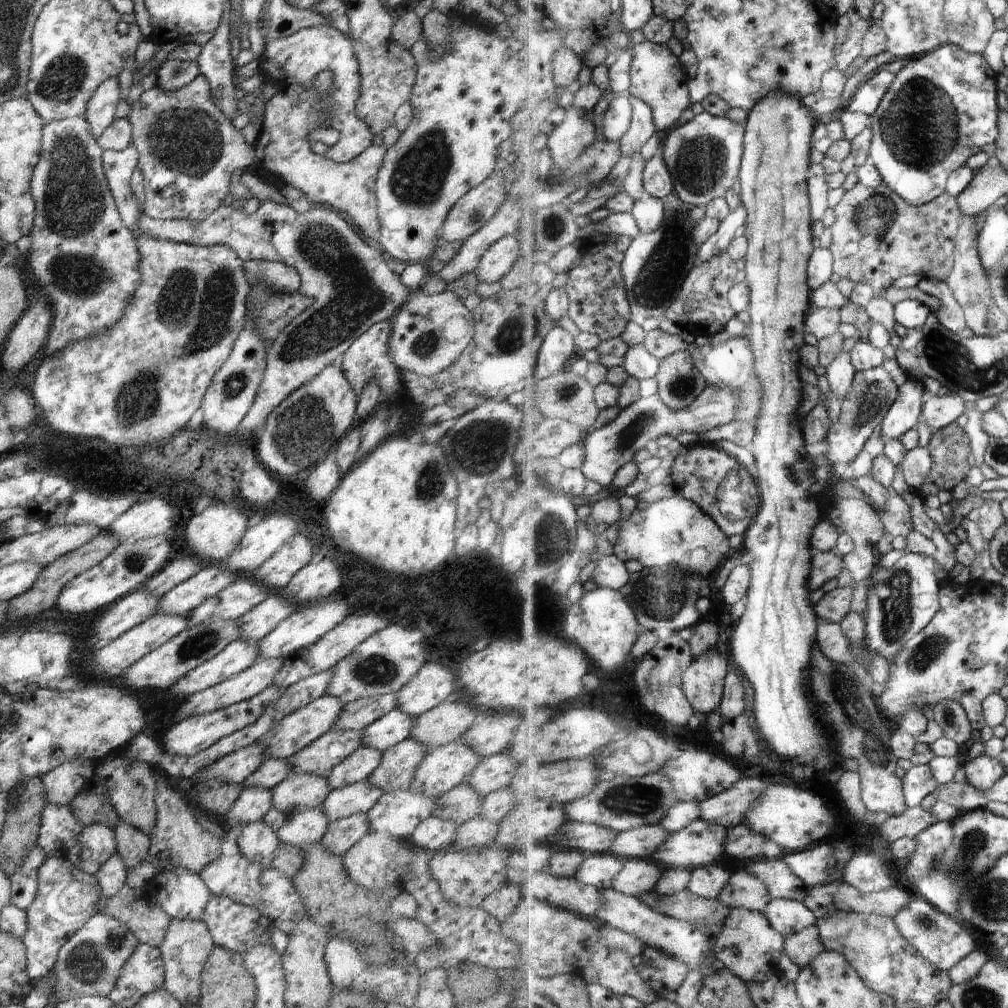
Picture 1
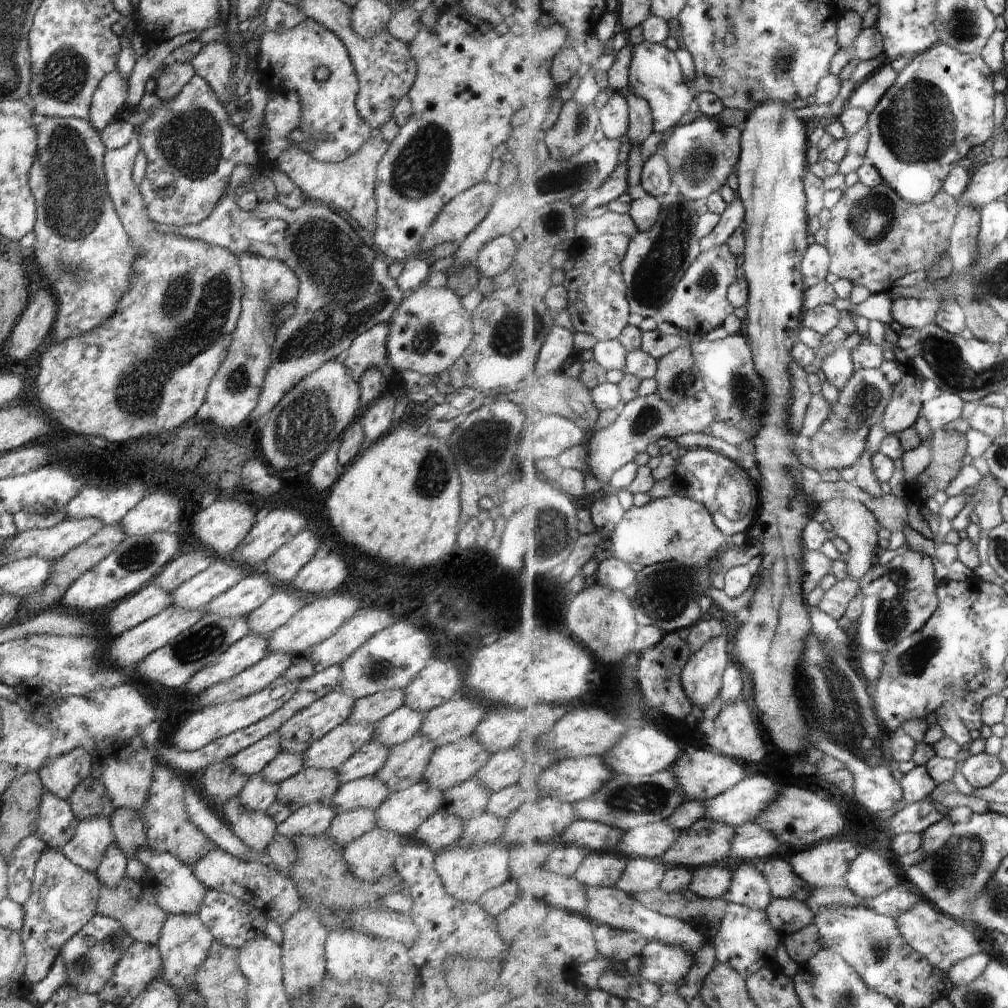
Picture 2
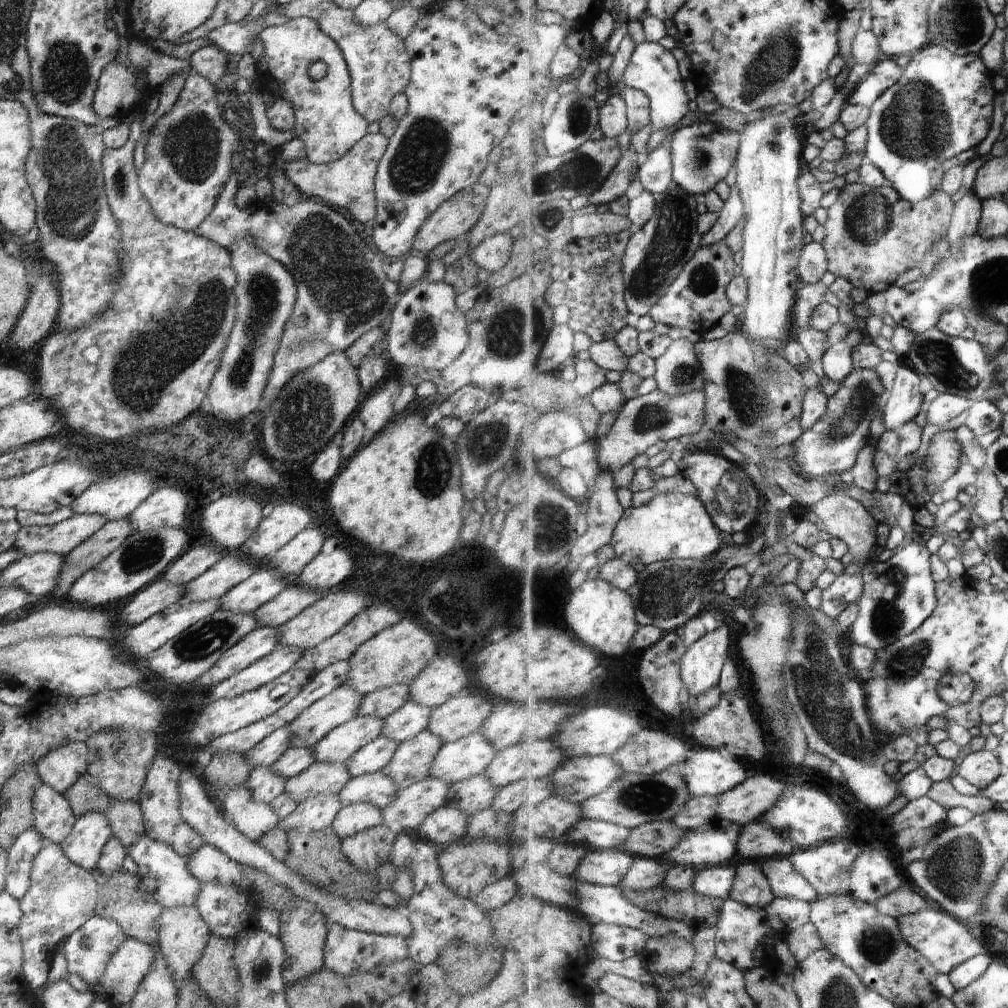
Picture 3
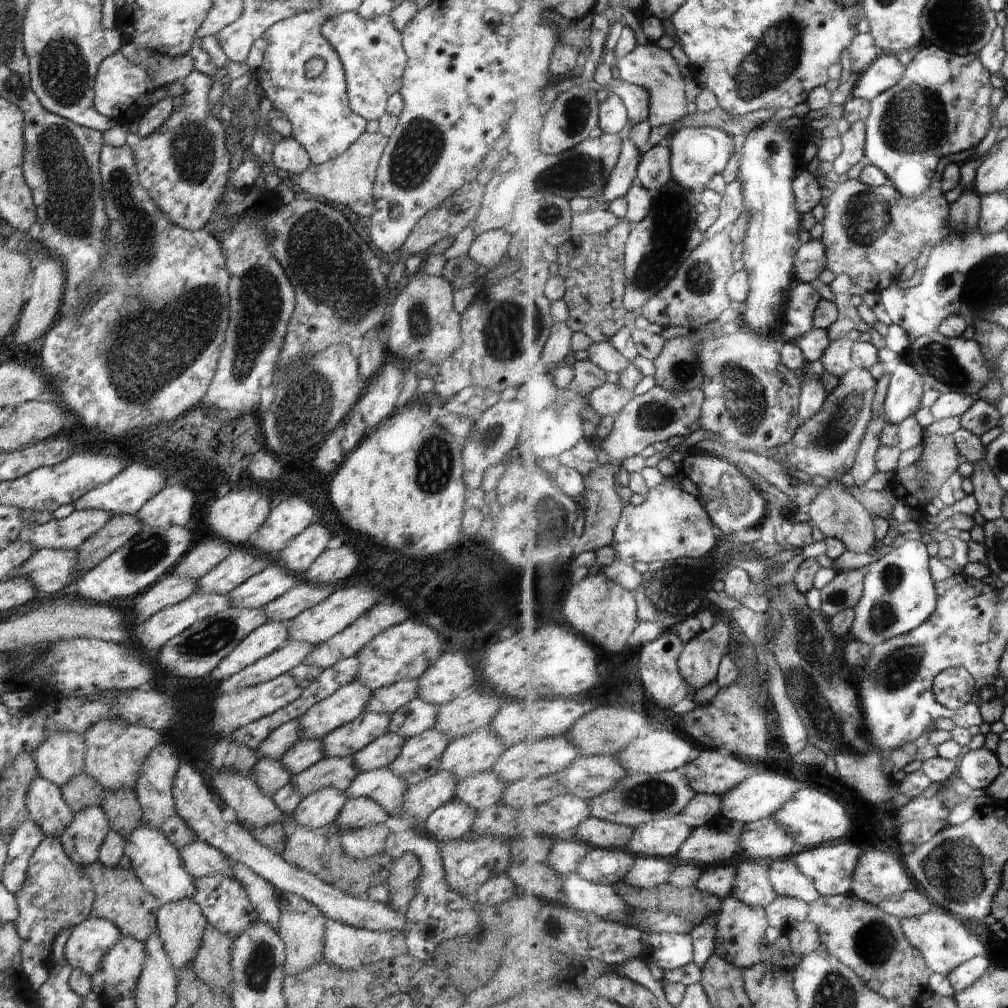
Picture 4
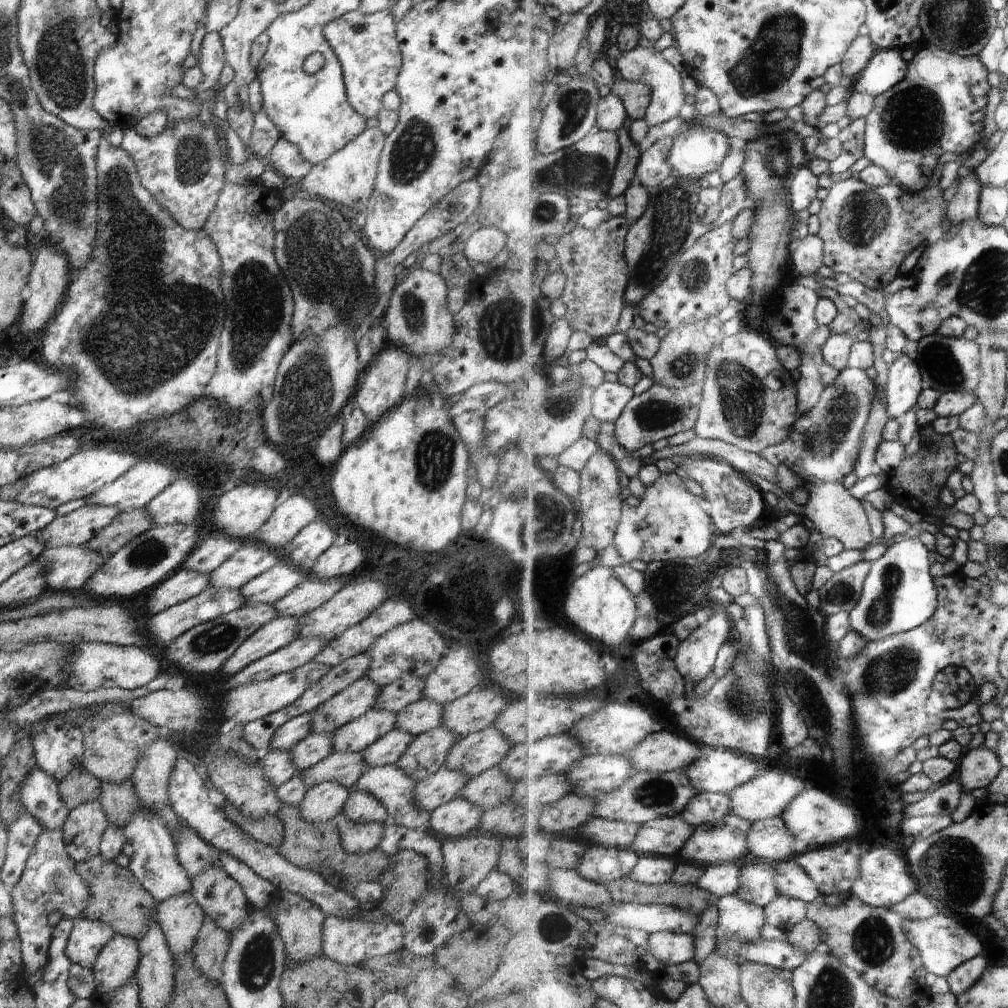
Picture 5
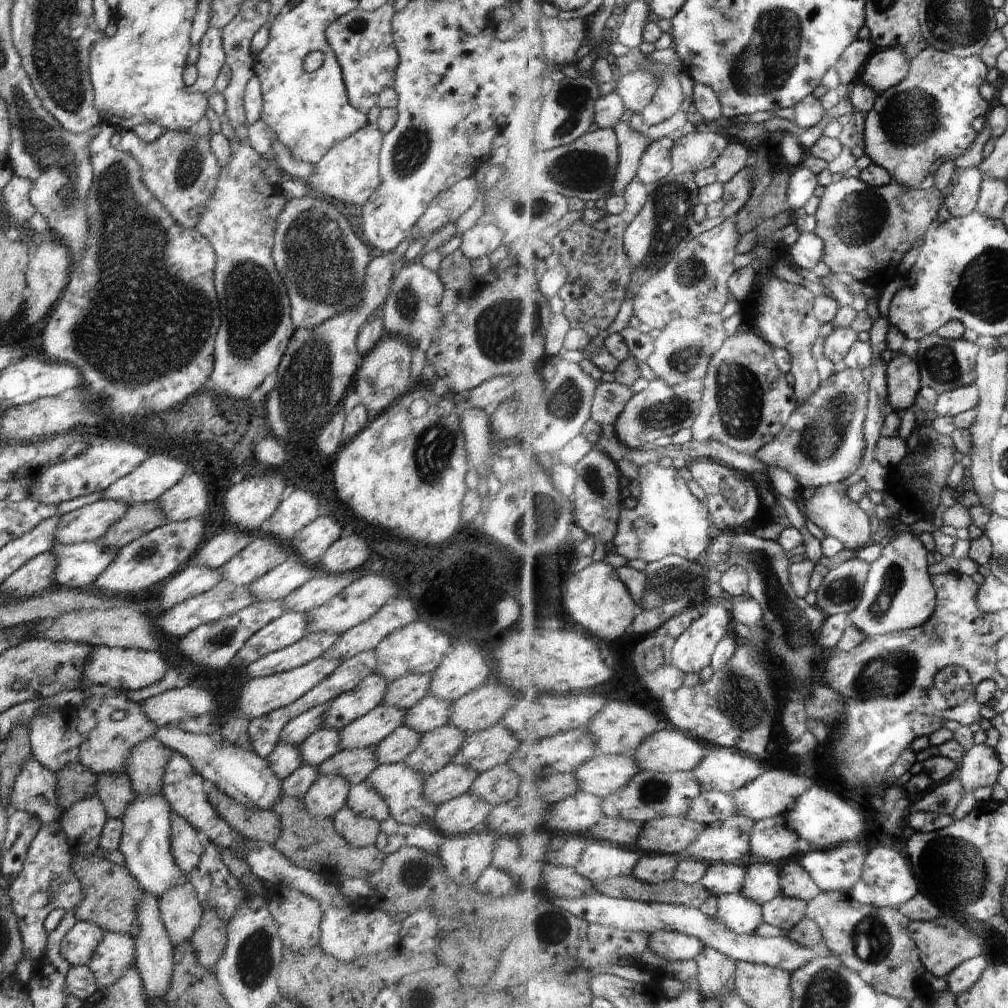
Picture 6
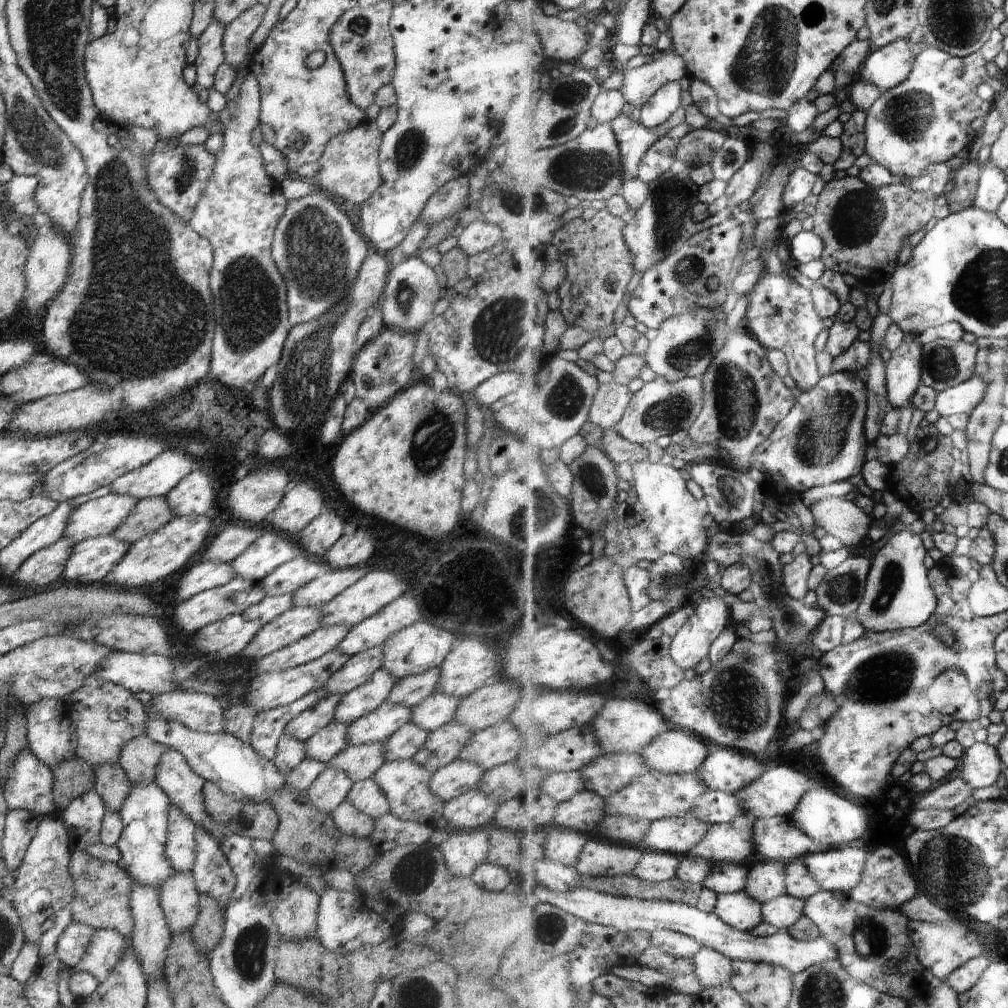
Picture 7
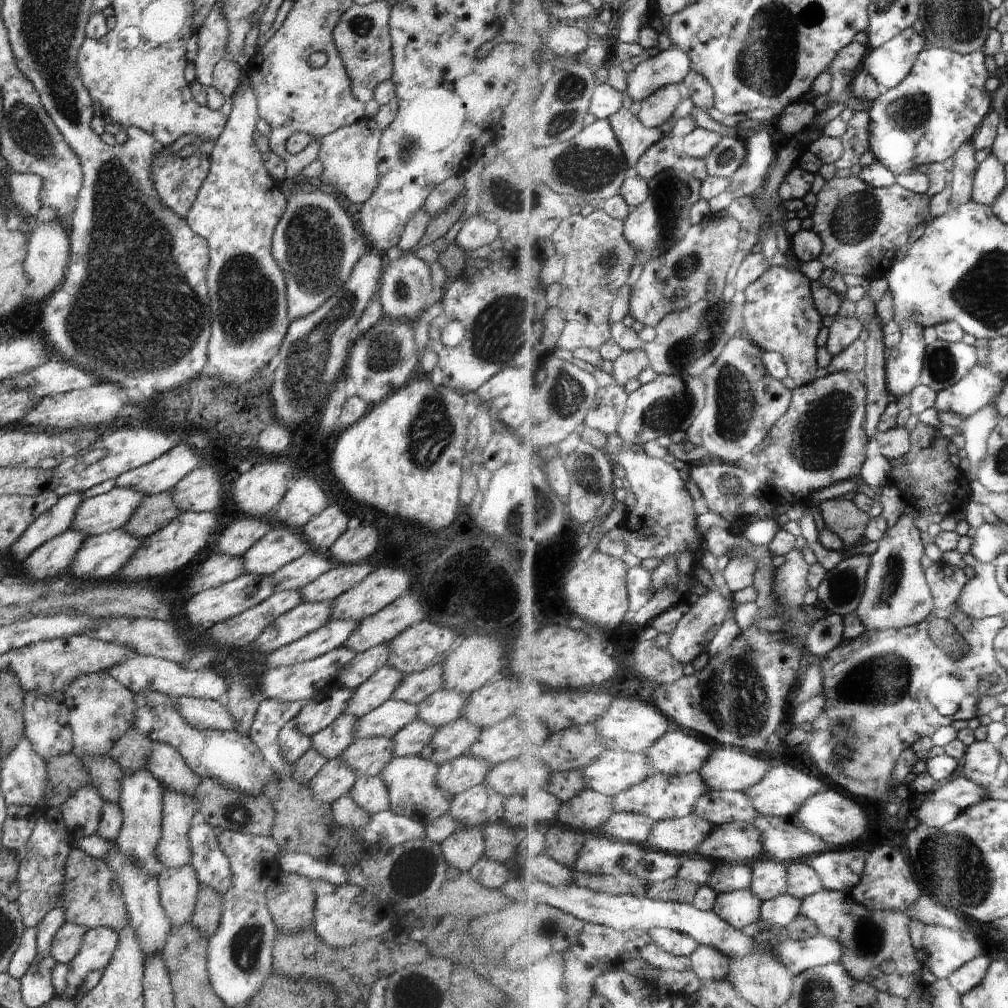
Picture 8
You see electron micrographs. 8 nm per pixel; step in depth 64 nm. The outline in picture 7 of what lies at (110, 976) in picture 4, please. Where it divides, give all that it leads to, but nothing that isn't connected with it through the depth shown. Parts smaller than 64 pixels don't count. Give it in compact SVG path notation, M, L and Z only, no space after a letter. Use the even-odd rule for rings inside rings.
M112 929L95 930L92 936L83 959L72 969L89 972L100 984L109 977L131 943Z

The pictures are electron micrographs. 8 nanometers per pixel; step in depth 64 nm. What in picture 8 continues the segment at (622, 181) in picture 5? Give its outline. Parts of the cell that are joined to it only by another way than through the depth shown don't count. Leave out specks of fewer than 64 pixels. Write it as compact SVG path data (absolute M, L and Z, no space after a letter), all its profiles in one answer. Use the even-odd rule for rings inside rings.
M622 109L610 119L610 122L621 139L631 170L636 173L638 163L644 154L665 136L670 136L669 133L676 126L677 120L674 118L662 127L651 129L636 114L632 114L630 109Z

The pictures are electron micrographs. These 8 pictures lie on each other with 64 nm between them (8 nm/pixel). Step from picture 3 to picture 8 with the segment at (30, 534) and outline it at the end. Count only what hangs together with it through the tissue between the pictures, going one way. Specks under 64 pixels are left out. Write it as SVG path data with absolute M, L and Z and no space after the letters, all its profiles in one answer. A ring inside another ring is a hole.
M114 487L108 493L80 503L71 528L86 537L95 537L121 529L143 501L141 492Z

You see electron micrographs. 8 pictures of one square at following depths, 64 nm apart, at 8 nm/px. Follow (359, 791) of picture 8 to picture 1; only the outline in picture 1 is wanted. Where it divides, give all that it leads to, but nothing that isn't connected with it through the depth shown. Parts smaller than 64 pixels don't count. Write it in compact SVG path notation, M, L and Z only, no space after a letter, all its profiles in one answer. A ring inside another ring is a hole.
M366 813L350 815L343 819L330 821L326 834L323 834L320 842L324 850L331 855L340 858L352 848L362 837L369 832L369 820Z

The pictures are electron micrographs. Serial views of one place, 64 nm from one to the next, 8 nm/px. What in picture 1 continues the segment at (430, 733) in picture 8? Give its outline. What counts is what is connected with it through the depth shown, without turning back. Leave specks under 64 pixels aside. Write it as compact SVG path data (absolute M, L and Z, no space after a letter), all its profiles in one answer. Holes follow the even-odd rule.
M360 745L344 762L332 768L326 776L330 788L341 789L367 779L380 764L383 753Z

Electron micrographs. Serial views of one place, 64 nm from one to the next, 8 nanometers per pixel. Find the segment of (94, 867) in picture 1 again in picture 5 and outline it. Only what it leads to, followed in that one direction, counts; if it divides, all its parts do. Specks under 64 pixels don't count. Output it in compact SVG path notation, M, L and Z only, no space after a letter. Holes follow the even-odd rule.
M98 800L70 811L63 824L63 841L75 862L87 861L99 854L103 832L110 824Z

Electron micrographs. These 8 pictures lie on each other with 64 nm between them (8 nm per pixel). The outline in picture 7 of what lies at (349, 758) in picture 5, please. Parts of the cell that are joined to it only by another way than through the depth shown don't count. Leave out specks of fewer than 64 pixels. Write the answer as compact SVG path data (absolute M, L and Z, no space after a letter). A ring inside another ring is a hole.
M375 742L363 745L346 746L342 752L339 752L331 758L326 764L329 768L336 767L343 770L351 779L353 783L372 778L375 771L377 771L386 760L383 758L385 753L385 742Z

